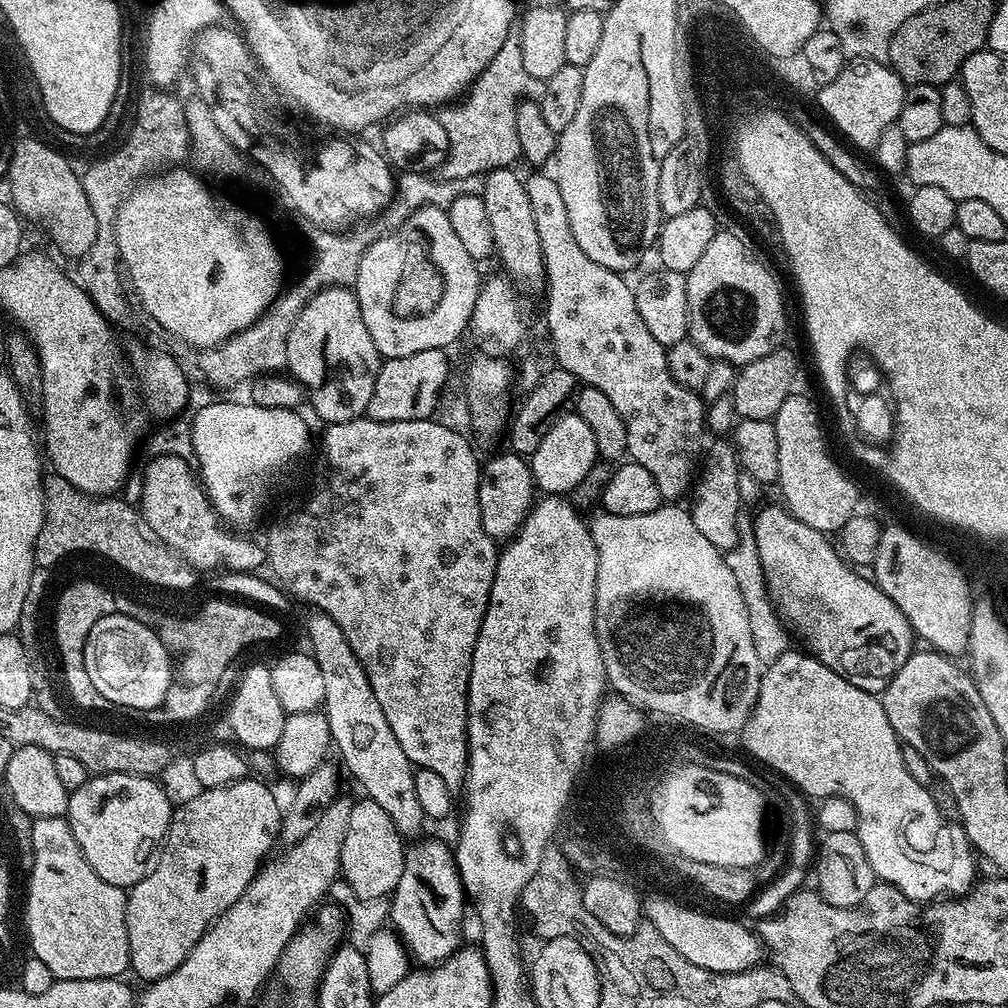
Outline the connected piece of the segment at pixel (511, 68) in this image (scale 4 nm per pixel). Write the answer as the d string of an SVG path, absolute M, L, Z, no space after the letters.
M515 20L500 50L482 74L468 88L463 100L449 103L439 111L448 140L448 156L436 170L441 180L485 175L496 168L515 165L521 157L515 119L522 99L539 95L543 81L532 79L522 63L522 24Z

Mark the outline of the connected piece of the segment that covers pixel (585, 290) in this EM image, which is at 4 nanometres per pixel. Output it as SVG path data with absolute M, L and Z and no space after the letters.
M544 170L533 172L536 173L527 177L524 185L542 246L548 288L544 316L548 319L555 363L570 370L581 385L602 390L610 398L614 410L626 422L627 455L654 474L661 501L683 501L680 499L689 495L702 460L705 401L699 391L682 386L670 372L668 349L646 330L646 322L638 314L633 285L627 284L621 273L598 266L574 240L566 202L562 202L562 190L558 190L555 175L547 176Z

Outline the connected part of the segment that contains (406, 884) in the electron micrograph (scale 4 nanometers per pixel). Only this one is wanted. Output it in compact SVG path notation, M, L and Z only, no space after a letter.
M424 840L407 849L404 854L402 878L390 897L390 924L413 961L420 966L435 966L450 958L461 947L460 927L464 924L464 904L466 893L460 881L460 871L456 865L453 849L440 840Z

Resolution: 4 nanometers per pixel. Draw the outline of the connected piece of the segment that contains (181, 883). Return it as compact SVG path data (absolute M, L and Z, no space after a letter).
M245 778L233 784L227 784L226 786L206 788L197 791L197 796L190 797L181 808L179 805L179 807L173 811L172 820L168 824L168 835L162 845L162 851L152 871L147 872L137 884L127 889L126 934L128 935L128 945L130 946L130 968L133 973L136 971L137 974L144 979L144 982L160 980L166 974L178 970L178 966L182 966L186 954L190 954L190 950L194 950L198 938L202 938L204 931L206 931L225 910L230 906L234 906L234 902L238 902L238 898L242 898L242 890L246 890L246 886L250 886L250 882L256 877L256 873L260 871L262 865L269 859L270 853L273 851L271 848L274 846L277 847L280 834L280 822L282 819L282 807L280 808L279 802L276 801L275 794L260 780L263 779Z

